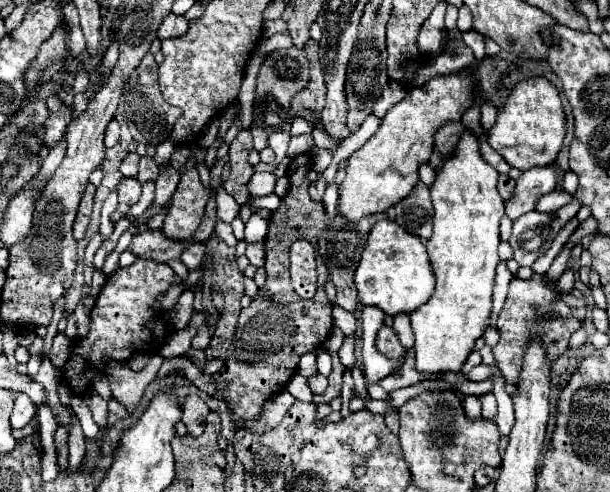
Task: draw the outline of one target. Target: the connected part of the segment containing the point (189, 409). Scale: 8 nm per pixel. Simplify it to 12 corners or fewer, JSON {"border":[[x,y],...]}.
{"border":[[194,392],[182,402],[182,422],[190,436],[206,426],[208,404]]}

